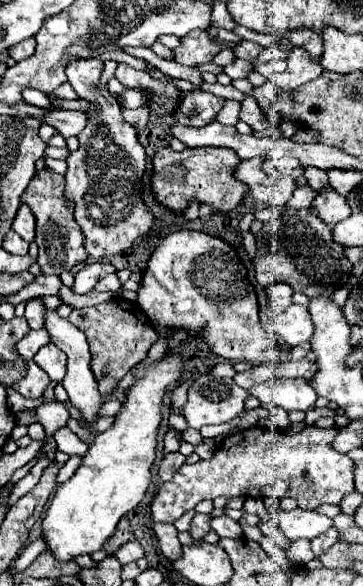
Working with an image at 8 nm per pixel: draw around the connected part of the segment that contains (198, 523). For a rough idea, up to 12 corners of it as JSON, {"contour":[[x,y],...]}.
{"contour":[[195,514],[189,528],[191,538],[205,538],[211,530],[209,514]]}

